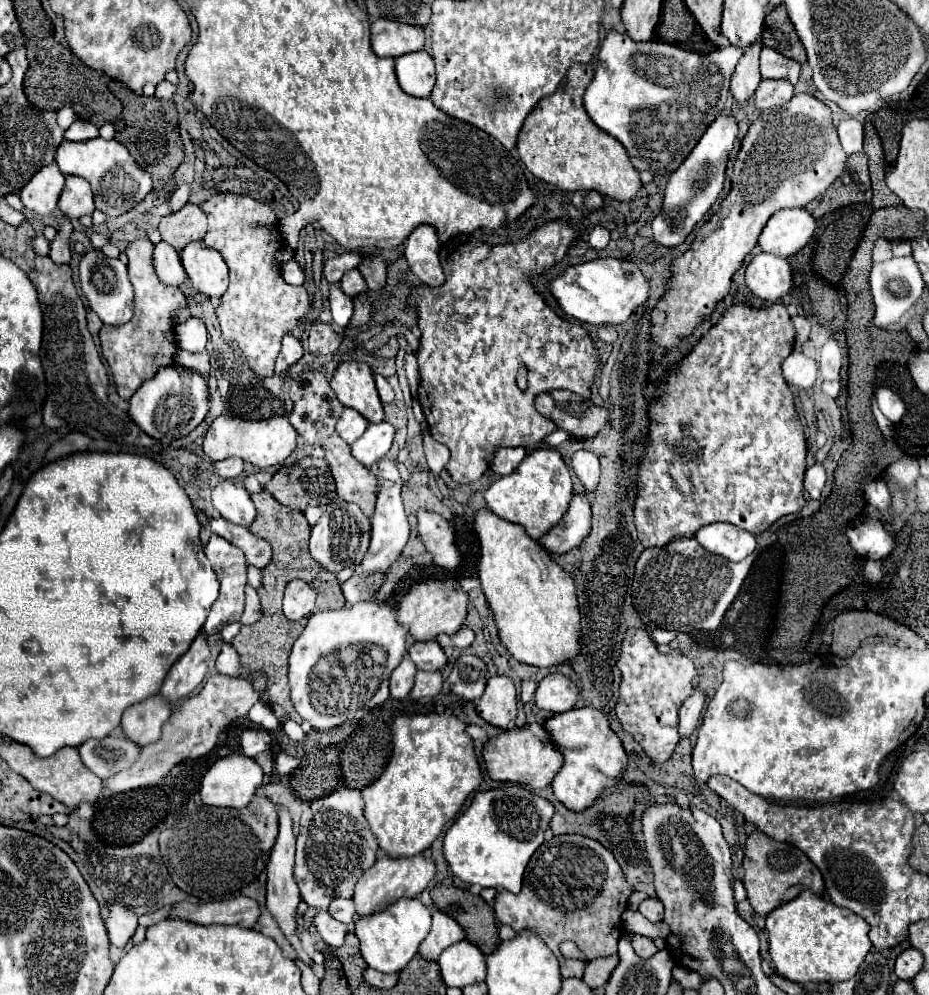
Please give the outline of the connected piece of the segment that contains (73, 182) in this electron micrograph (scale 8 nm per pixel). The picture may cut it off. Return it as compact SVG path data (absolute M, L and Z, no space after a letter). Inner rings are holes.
M75 175L67 177L63 193L59 197L59 209L69 219L91 215L95 211L95 205L93 205L93 193L91 193L89 181Z

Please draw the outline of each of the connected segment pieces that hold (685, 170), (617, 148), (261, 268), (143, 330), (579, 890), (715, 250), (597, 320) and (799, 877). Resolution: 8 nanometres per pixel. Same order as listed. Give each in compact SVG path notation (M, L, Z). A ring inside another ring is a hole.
M717 117L705 135L699 139L695 149L689 153L689 157L679 165L679 169L669 177L665 195L663 195L663 209L653 219L653 239L657 245L665 247L677 247L685 241L685 237L693 231L693 227L703 219L703 215L711 209L717 195L723 189L723 177L729 153L733 149L737 137L737 123L733 117Z
M575 63L559 89L543 97L531 117L525 119L517 139L517 151L525 167L537 179L563 191L597 191L617 201L631 201L643 187L639 171L631 165L623 145L609 133L603 133L583 109L583 93L589 81L593 81L593 75L591 65Z
M233 193L213 195L199 207L209 219L203 241L219 251L229 267L229 287L217 307L223 337L235 341L243 349L249 367L257 375L271 377L283 335L289 333L309 311L305 289L285 283L281 273L273 269L273 257L281 249L281 235L275 227L277 217L267 205L247 195Z
M139 237L129 243L125 247L125 255L129 257L127 269L131 285L135 289L135 311L131 321L121 327L101 327L99 341L103 357L111 367L119 397L129 399L137 391L137 387L145 379L149 379L159 367L173 365L173 353L177 351L177 345L171 325L171 313L185 305L185 295L179 287L167 287L159 283L151 265L153 243L147 237Z
M557 835L533 853L525 869L521 893L513 895L509 891L499 891L493 909L497 921L513 927L515 933L531 929L539 935L557 955L563 979L583 979L589 961L617 953L617 941L623 935L621 917L627 911L627 901L633 891L615 857L599 841L583 835ZM565 939L577 943L587 961L565 959L559 951L559 943Z
M807 93L793 95L789 103L785 103L783 107L763 111L751 123L747 135L741 141L741 149L735 157L729 195L721 201L719 209L709 217L709 221L699 227L691 247L671 263L667 291L657 303L657 307L651 311L651 333L649 333L651 357L647 361L649 365L661 361L669 349L677 347L685 337L689 337L703 323L703 319L715 311L717 303L723 301L725 295L729 295L731 277L741 267L751 249L757 245L757 237L761 235L769 217L779 209L805 207L809 201L823 195L825 189L843 173L845 161L847 153L843 151L837 131L833 127L831 109L813 95Z
M605 257L567 267L567 271L551 283L551 291L563 311L579 321L591 325L621 325L649 299L649 281L633 261Z
M753 831L745 843L745 859L743 859L743 885L747 891L747 899L757 915L767 915L779 905L791 901L799 895L801 889L809 889L817 895L823 895L823 879L819 869L807 859L805 853L797 851L793 845L779 843L767 837L761 831Z

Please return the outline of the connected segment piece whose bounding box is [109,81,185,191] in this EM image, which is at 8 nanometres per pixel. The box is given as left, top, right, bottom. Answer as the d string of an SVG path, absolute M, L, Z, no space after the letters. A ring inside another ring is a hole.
M111 81L109 89L121 99L123 113L119 121L115 121L115 139L123 143L131 157L145 169L153 179L153 189L159 191L163 185L173 177L175 169L181 165L185 157L183 141L179 137L179 123L177 123L177 109L173 101L157 99L157 97L143 97L127 89L119 81Z

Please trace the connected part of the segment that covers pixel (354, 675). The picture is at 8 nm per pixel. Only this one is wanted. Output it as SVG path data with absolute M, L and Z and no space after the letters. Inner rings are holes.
M367 601L353 607L343 607L335 611L319 611L309 617L307 627L295 641L289 659L289 685L291 701L297 713L311 723L315 731L327 731L341 723L357 723L371 709L383 705L389 699L389 675L399 665L407 651L407 627L399 625L395 607L387 603ZM339 693L355 693L345 701L339 699Z

